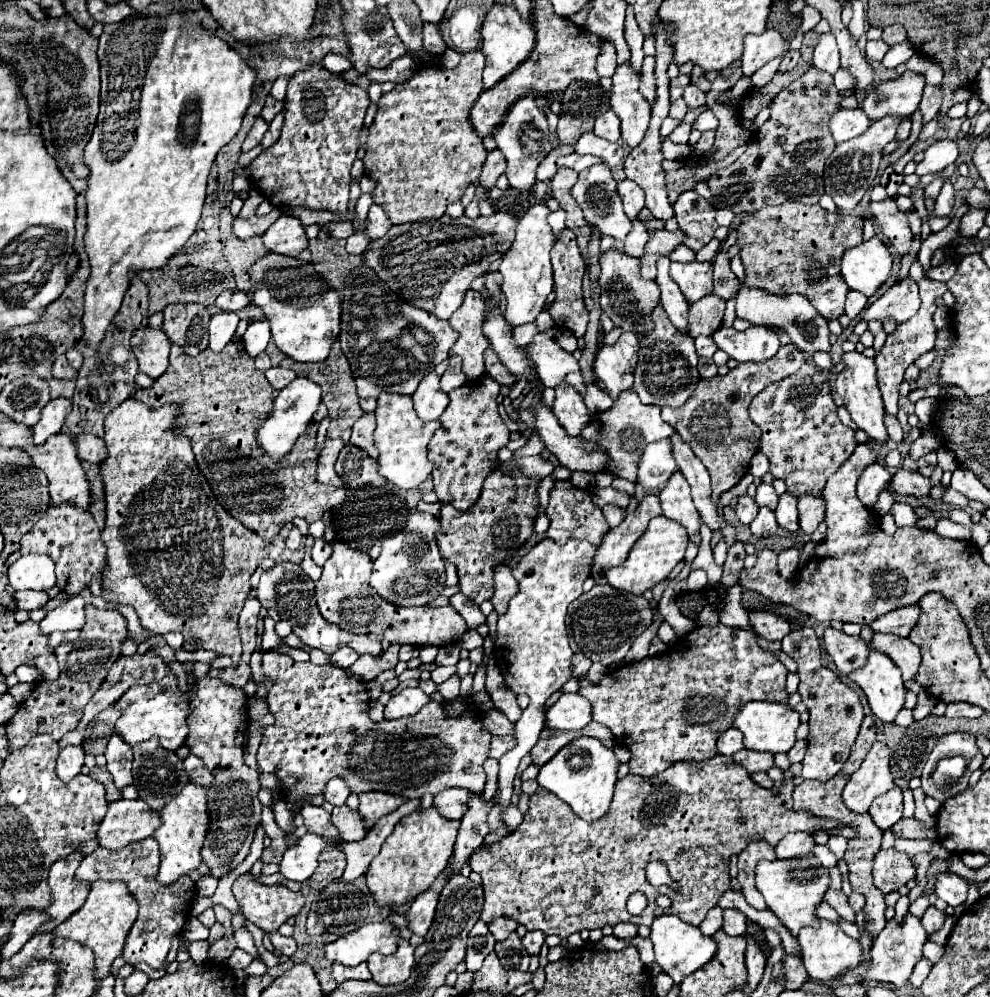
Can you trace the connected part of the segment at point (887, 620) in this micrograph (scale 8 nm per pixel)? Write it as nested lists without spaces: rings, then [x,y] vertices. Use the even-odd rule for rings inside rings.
[[[912,604],[906,608],[900,608],[898,612],[890,612],[878,620],[874,620],[874,624],[870,624],[872,632],[890,632],[896,636],[908,636],[910,630],[916,626],[920,616],[920,606]]]

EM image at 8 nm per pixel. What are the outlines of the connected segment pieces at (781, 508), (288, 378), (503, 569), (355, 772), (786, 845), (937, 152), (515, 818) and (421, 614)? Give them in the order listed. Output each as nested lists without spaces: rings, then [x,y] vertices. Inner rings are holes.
[[[782,494],[780,504],[776,508],[778,524],[788,532],[798,532],[798,496],[794,494]]]
[[[270,368],[266,372],[266,380],[270,382],[270,386],[274,390],[282,390],[284,386],[288,386],[292,380],[296,378],[294,370],[288,370],[288,368]]]
[[[498,566],[494,580],[496,580],[496,590],[494,590],[494,596],[492,596],[492,604],[494,604],[494,610],[498,614],[504,614],[508,610],[510,598],[518,594],[518,582],[512,576],[508,566]]]
[[[264,652],[264,660],[262,660],[262,672],[274,680],[274,686],[268,690],[268,708],[274,714],[276,722],[274,726],[268,726],[262,738],[262,744],[258,748],[258,766],[262,772],[272,772],[278,776],[278,780],[282,782],[284,794],[286,794],[286,802],[290,806],[292,812],[298,812],[296,802],[304,796],[318,796],[324,792],[326,782],[334,776],[342,776],[346,780],[346,784],[350,786],[352,792],[370,792],[370,790],[378,790],[378,792],[390,792],[390,794],[400,794],[404,798],[422,798],[424,794],[432,794],[436,796],[438,792],[442,792],[444,788],[466,788],[470,792],[482,792],[484,784],[486,784],[486,774],[484,774],[484,760],[488,758],[488,750],[490,750],[490,738],[492,734],[484,728],[482,724],[482,712],[480,710],[466,710],[460,716],[448,716],[446,714],[446,706],[444,702],[428,702],[426,706],[422,706],[414,716],[408,718],[400,718],[400,720],[382,720],[382,722],[372,722],[368,718],[368,696],[366,696],[366,684],[348,676],[344,668],[336,668],[332,664],[326,666],[316,666],[312,662],[294,662],[288,654],[278,654],[278,652]]]
[[[792,832],[792,834],[786,834],[784,840],[780,840],[780,844],[774,850],[776,850],[778,858],[788,860],[788,858],[810,854],[814,846],[816,846],[814,834],[810,834],[810,832]]]
[[[938,140],[924,150],[924,160],[918,164],[918,176],[944,170],[960,154],[960,148],[954,140]]]
[[[510,804],[508,808],[506,808],[506,812],[502,814],[502,820],[508,824],[508,826],[512,826],[512,830],[522,822],[522,812],[514,806],[514,804]]]
[[[334,542],[334,552],[324,564],[322,578],[316,582],[316,602],[322,612],[322,616],[338,624],[340,628],[358,628],[358,632],[368,634],[370,638],[384,632],[386,642],[400,642],[400,644],[412,644],[412,646],[450,646],[456,644],[462,634],[468,630],[464,618],[452,608],[398,608],[392,604],[386,604],[378,594],[372,592],[368,578],[372,572],[372,560],[366,552],[352,550],[350,546],[342,542]]]

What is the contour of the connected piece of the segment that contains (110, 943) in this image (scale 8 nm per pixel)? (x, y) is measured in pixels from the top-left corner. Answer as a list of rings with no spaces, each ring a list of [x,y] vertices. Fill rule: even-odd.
[[[94,882],[84,906],[78,912],[74,912],[74,916],[70,916],[66,922],[58,924],[54,928],[54,934],[90,946],[96,954],[96,980],[102,980],[110,974],[112,962],[122,954],[126,936],[132,924],[136,922],[136,916],[138,902],[134,900],[124,882]]]

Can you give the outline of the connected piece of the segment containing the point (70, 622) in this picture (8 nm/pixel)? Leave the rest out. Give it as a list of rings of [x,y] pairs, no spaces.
[[[70,598],[68,602],[60,604],[58,608],[50,610],[46,618],[40,622],[42,632],[50,636],[52,632],[68,632],[80,630],[86,624],[86,600],[84,598]]]

